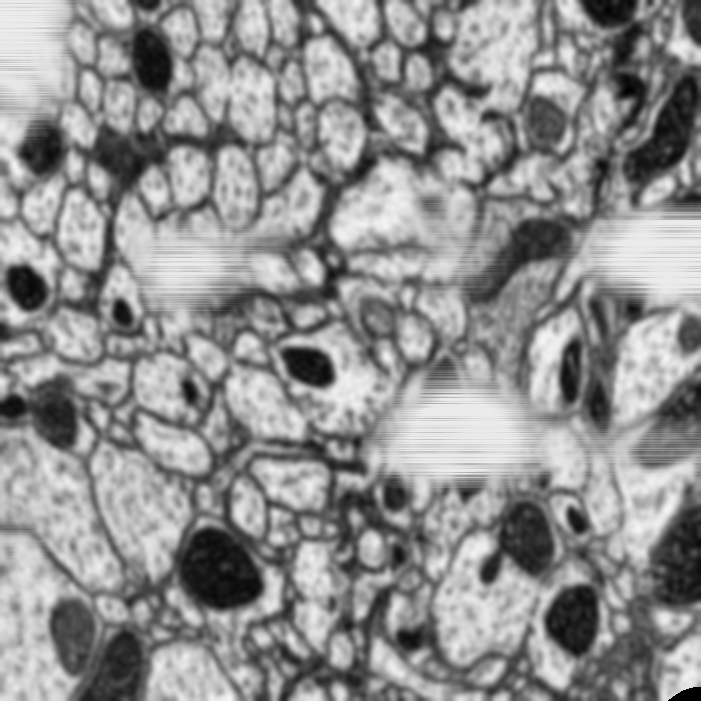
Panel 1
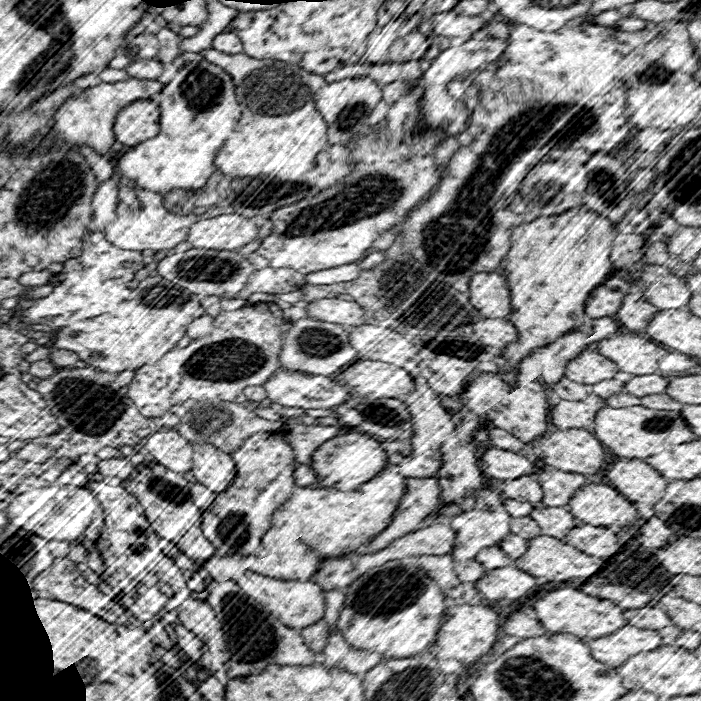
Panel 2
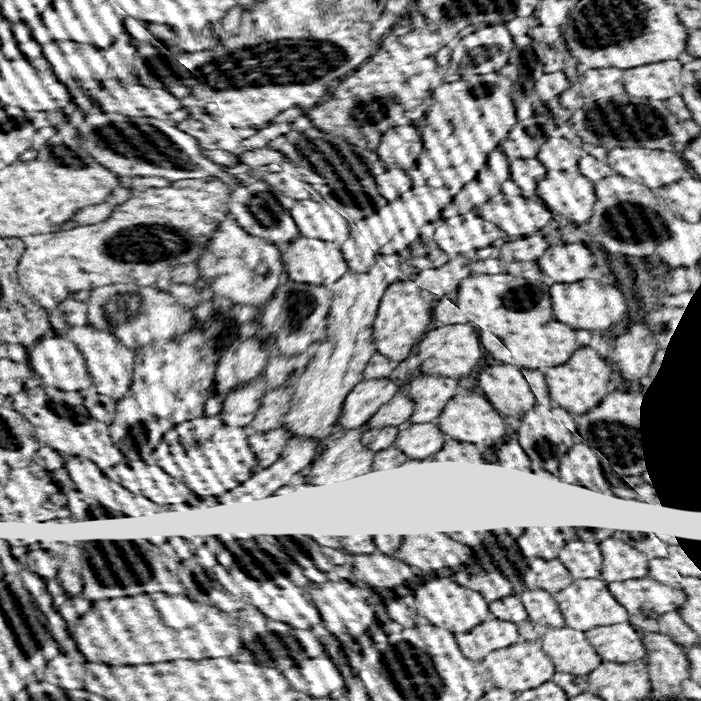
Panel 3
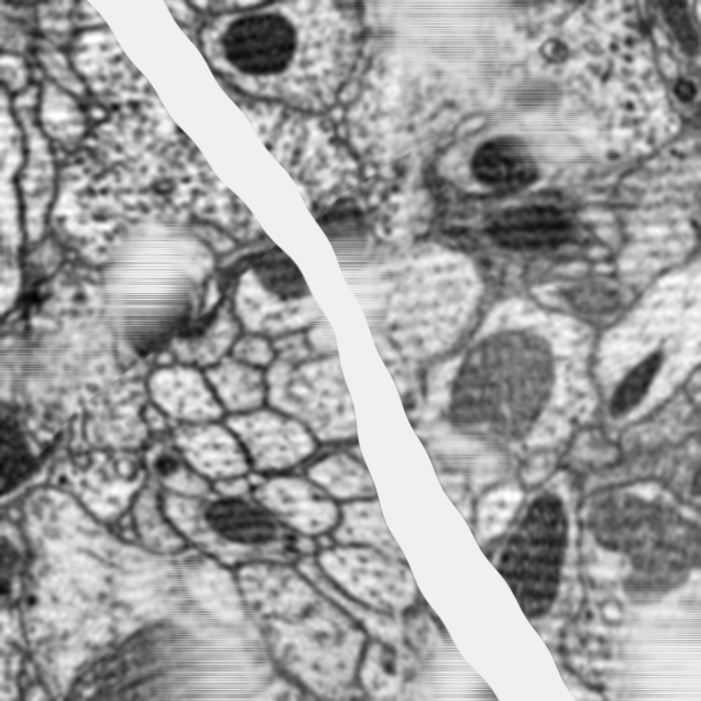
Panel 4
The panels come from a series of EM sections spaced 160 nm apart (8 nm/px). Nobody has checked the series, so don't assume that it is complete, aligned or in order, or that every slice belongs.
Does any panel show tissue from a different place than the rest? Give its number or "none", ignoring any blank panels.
4

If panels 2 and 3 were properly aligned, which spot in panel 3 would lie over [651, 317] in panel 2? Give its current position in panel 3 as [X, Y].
[534, 178]

